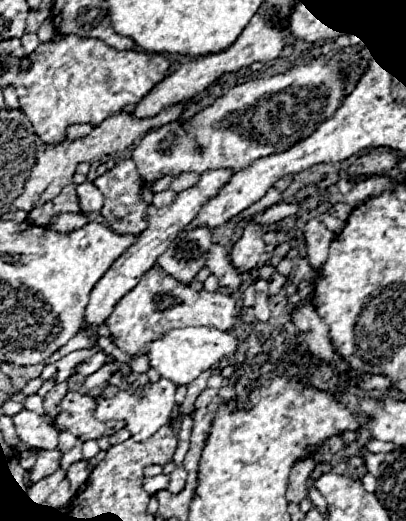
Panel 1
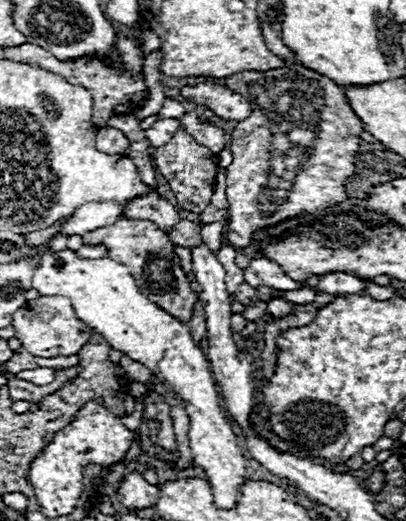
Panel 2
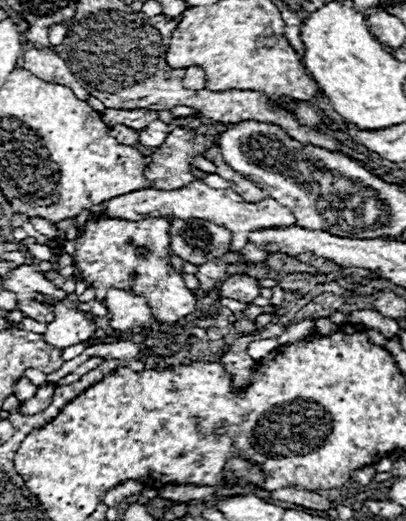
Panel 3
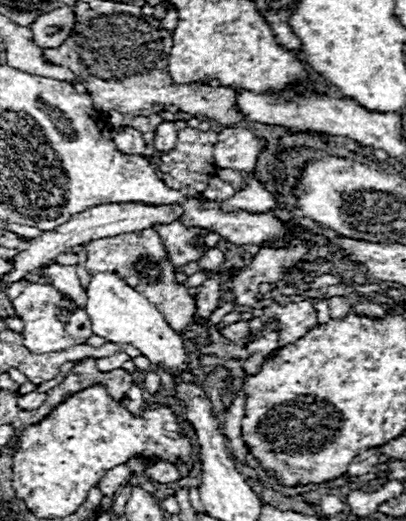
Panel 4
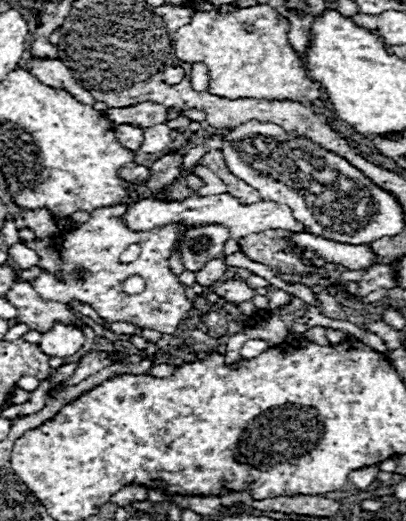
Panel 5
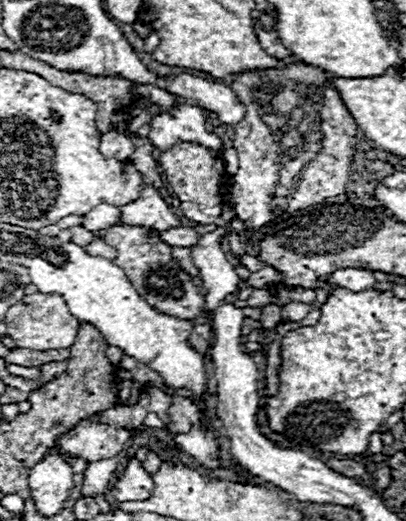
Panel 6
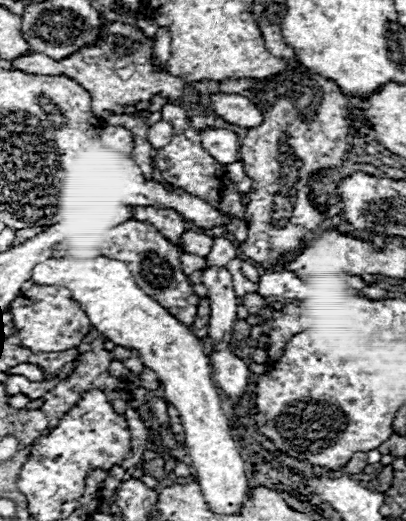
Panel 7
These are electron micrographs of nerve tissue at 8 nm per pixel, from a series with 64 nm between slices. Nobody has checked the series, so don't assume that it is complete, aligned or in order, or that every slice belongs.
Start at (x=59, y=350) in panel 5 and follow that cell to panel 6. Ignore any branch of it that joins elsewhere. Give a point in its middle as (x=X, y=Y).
(x=41, y=322)

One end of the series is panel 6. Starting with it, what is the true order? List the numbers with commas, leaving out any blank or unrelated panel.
6, 2, 7, 4, 1, 3, 5

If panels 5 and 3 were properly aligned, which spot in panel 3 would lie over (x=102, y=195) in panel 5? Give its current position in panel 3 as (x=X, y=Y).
(x=100, y=189)

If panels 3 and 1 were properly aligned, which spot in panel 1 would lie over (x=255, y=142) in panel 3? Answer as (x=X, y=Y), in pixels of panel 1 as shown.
(x=160, y=143)

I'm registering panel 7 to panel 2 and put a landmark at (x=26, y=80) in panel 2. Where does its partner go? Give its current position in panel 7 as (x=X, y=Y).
(x=25, y=84)

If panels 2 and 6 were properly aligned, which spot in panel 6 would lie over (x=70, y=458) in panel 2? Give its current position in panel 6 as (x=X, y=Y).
(x=64, y=460)

